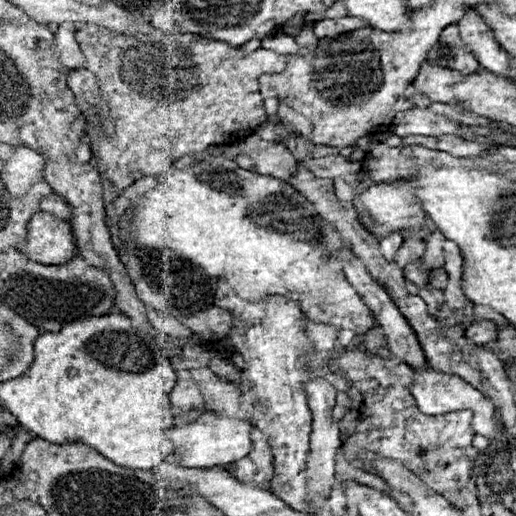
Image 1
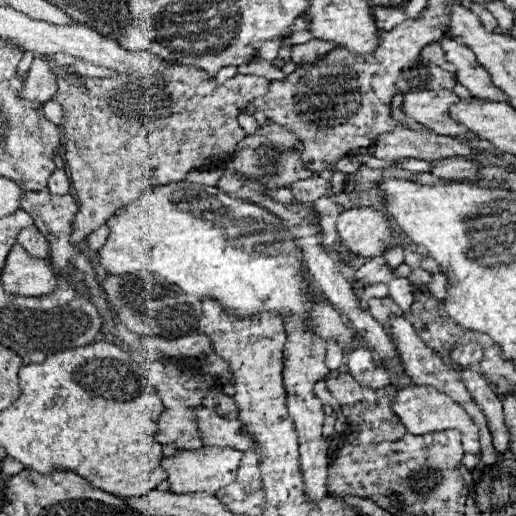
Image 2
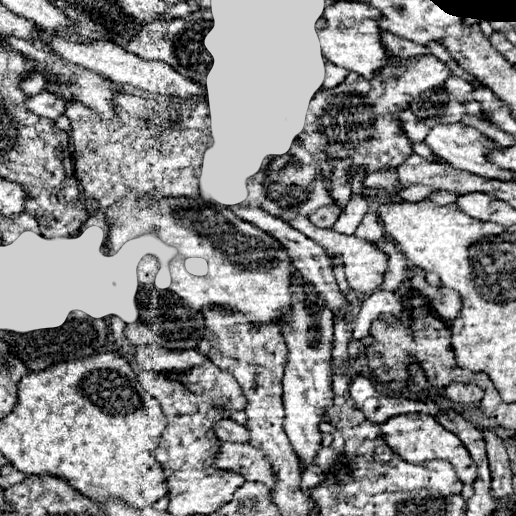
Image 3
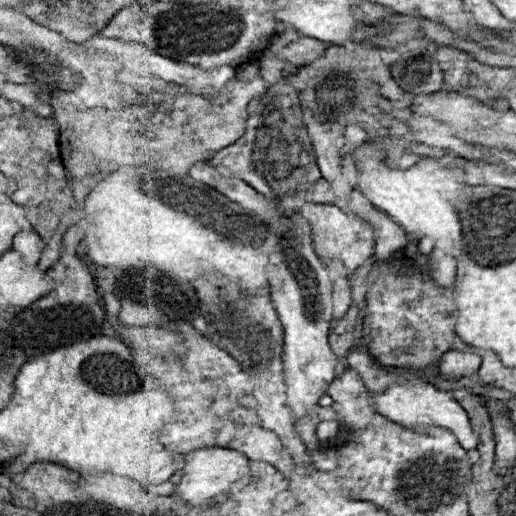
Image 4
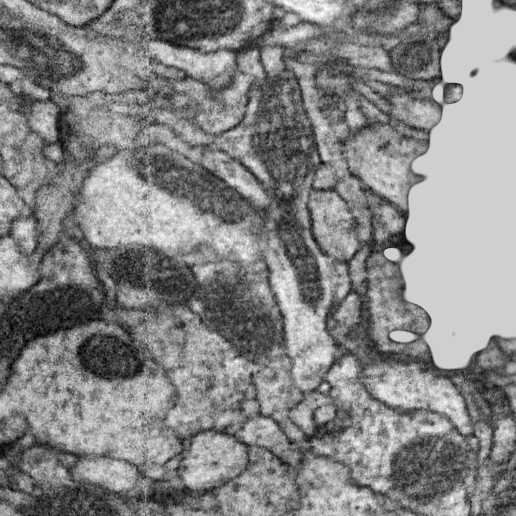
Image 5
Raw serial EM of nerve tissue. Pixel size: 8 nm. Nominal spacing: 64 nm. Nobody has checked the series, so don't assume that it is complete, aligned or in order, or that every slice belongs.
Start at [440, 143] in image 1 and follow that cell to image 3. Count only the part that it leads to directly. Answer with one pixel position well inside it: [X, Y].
[478, 205]

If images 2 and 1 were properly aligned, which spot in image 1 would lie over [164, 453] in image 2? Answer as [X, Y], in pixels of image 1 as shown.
[176, 425]

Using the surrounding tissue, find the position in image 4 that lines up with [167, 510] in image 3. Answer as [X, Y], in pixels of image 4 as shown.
[172, 492]

